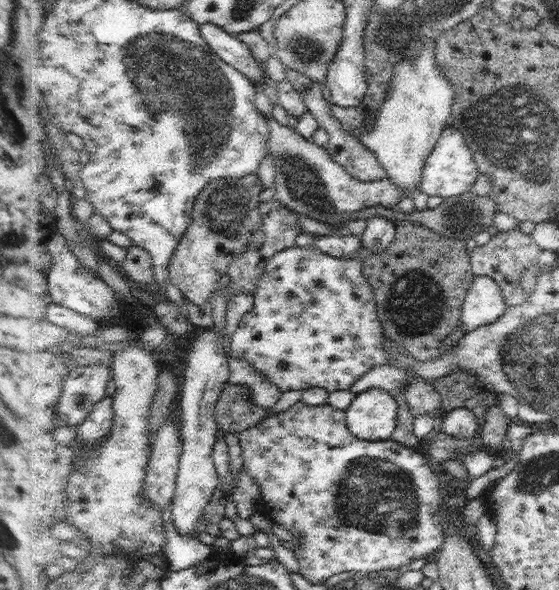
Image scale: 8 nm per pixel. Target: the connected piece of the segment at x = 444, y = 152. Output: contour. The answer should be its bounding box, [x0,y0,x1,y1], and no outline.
[422,125,477,198]

